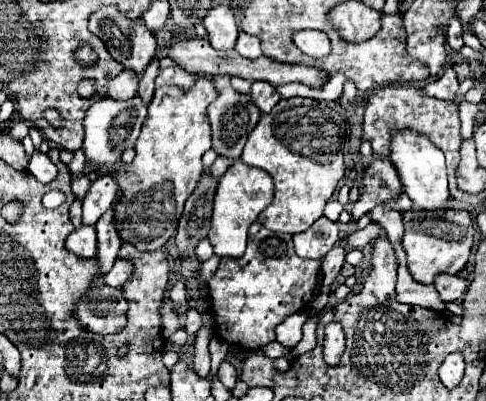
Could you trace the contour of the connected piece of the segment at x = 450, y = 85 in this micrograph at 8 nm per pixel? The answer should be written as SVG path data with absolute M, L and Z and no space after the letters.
M448 68L438 80L428 82L426 88L422 88L428 96L436 96L436 98L444 98L444 100L452 100L458 89L459 81L456 78L456 72L452 68Z

